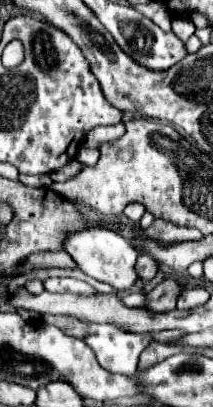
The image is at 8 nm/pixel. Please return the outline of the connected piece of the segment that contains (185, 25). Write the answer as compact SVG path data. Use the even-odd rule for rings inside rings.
M174 18L172 20L172 32L178 38L182 38L182 42L186 42L194 34L194 30L196 30L196 26L192 24L190 18Z

